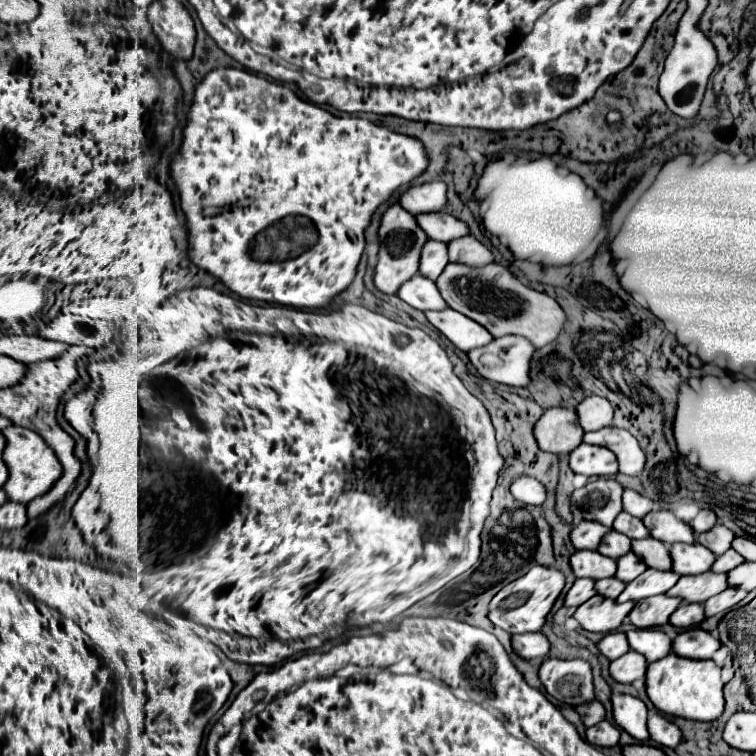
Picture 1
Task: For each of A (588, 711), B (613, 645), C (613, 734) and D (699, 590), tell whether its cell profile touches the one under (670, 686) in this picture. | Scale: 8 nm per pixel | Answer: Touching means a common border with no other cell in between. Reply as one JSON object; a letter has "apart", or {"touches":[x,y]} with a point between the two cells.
{"A":"apart","B":"apart","C":"apart","D":"apart"}

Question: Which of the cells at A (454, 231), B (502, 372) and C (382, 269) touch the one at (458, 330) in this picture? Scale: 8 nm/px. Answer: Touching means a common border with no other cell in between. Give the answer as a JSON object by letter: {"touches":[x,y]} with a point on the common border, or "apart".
{"A":"apart","B":{"touches":[481,346]},"C":"apart"}

